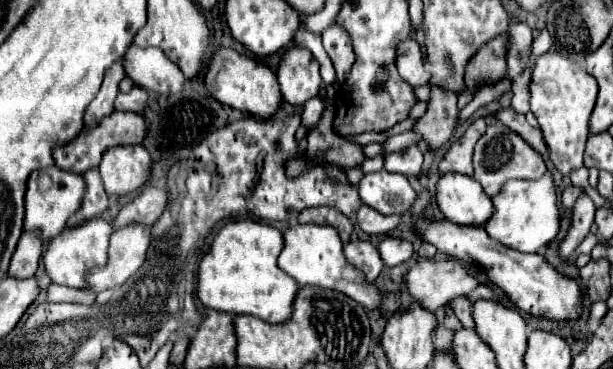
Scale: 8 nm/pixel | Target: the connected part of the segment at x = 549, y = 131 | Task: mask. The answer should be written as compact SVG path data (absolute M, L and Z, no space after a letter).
M550 50L536 58L536 68L530 82L530 106L548 144L550 158L564 176L568 176L572 168L580 168L584 164L584 144L590 134L588 120L596 104L596 94L596 78L568 58Z

